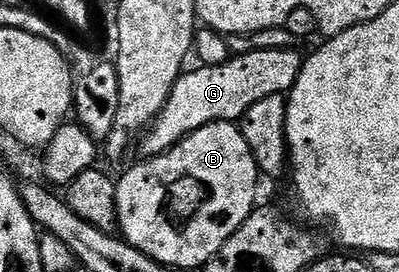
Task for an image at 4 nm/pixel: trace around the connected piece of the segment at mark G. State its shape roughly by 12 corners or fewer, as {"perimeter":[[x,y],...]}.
{"perimeter":[[297,48],[235,53],[176,79],[141,138],[159,157],[208,123],[289,94]]}

